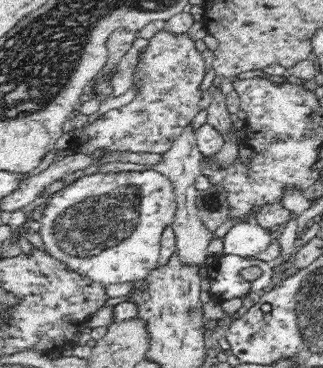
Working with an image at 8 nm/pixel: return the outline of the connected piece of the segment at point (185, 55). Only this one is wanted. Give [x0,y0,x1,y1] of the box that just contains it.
[78,28,207,155]

